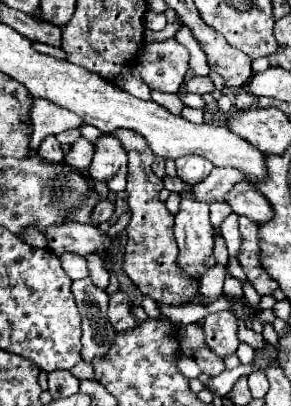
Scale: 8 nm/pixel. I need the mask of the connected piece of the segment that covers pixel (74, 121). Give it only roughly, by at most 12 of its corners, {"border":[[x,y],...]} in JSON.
{"border":[[33,98],[29,148],[37,148],[47,136],[79,128],[75,114]]}

